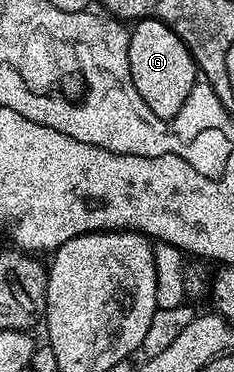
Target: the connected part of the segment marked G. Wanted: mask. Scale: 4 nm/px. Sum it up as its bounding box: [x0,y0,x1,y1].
[129,18,197,120]

